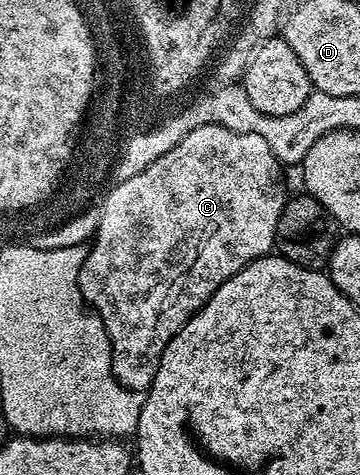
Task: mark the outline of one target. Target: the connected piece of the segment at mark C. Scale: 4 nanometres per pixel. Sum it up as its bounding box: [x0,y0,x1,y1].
[78,124,284,393]

